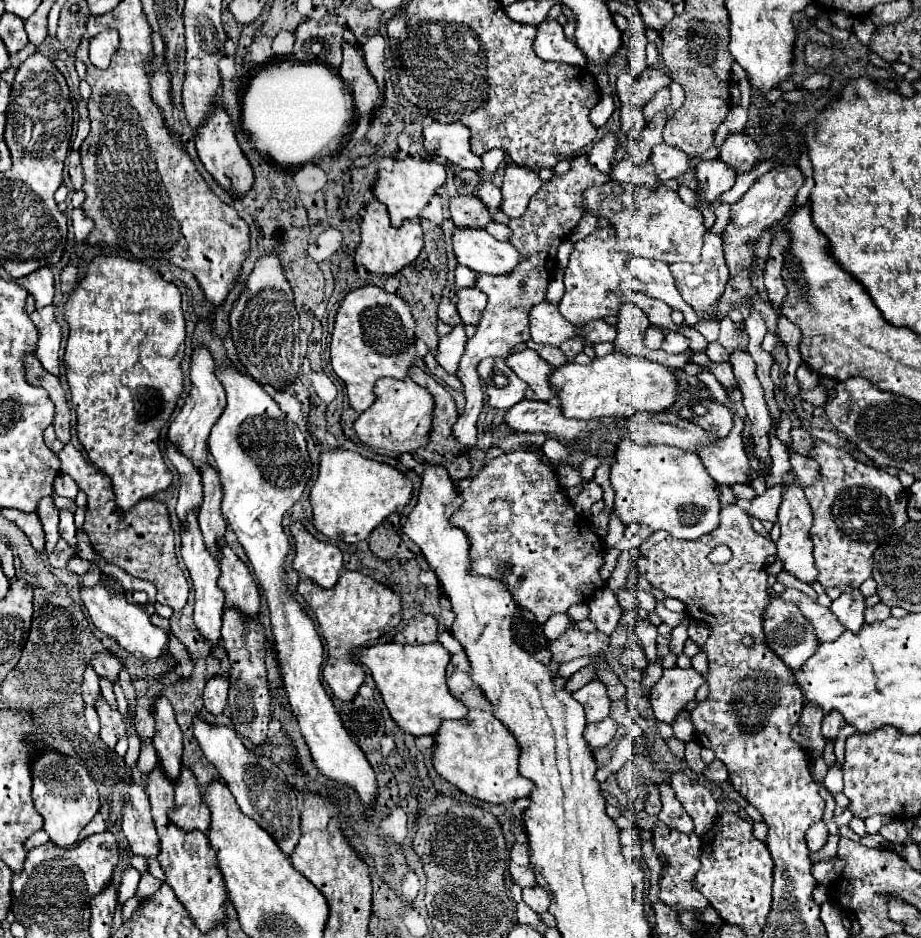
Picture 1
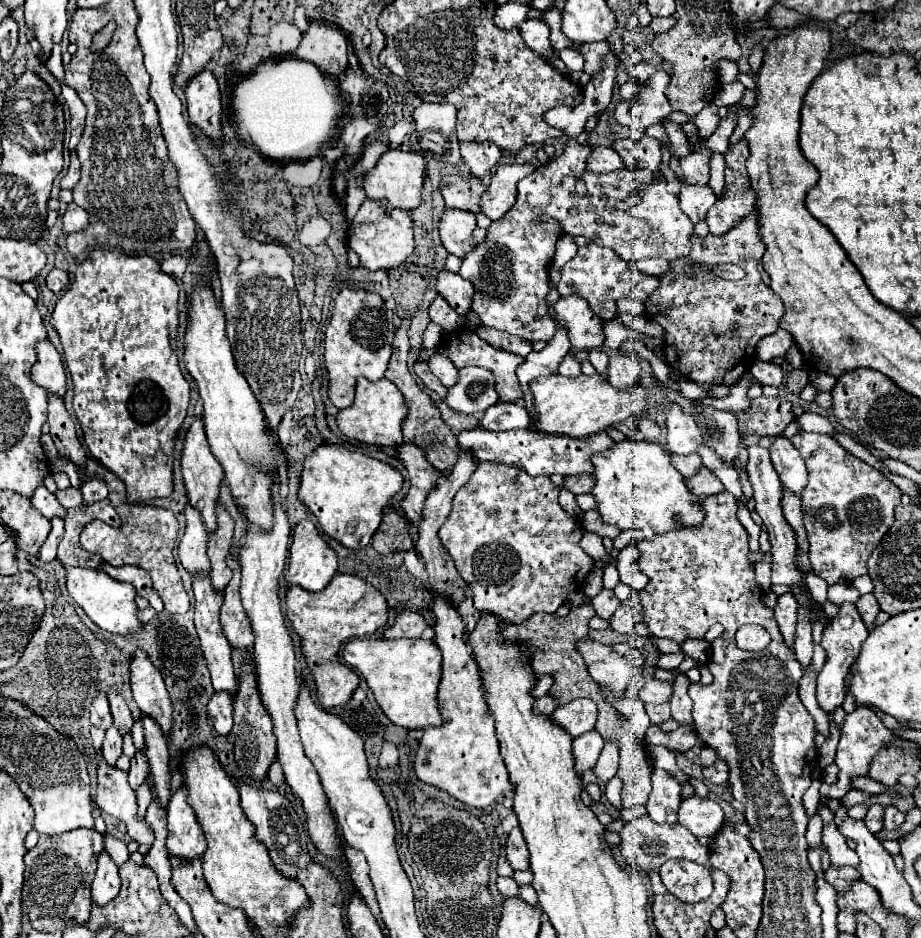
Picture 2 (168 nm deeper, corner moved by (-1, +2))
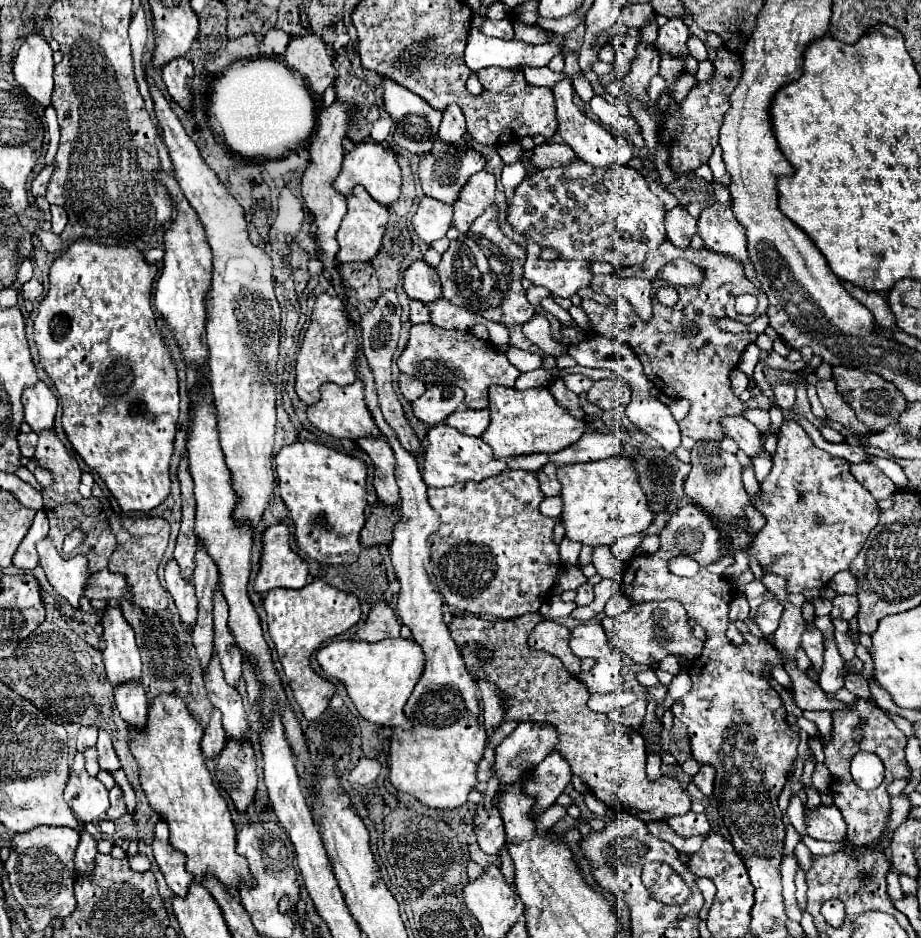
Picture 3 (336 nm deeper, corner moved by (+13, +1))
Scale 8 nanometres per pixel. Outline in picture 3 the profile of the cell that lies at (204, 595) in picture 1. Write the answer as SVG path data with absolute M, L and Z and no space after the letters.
M213 652L207 670L203 670L207 696L215 708L223 712L223 728L231 738L249 740L249 722L241 704L241 694L225 682L217 652Z

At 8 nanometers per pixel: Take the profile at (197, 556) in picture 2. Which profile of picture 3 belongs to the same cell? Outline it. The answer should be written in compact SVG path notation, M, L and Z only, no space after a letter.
M169 560L165 566L165 582L167 582L167 590L175 600L175 606L179 610L181 622L187 630L193 628L195 624L195 616L197 616L197 594L195 594L195 586L193 582L185 580L181 576L181 568L177 564L177 560Z

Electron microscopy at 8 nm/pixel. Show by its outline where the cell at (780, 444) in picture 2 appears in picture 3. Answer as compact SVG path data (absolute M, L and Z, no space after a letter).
M727 416L725 420L721 420L721 424L725 424L725 434L731 436L733 440L737 440L739 448L755 458L757 454L761 454L763 448L763 438L761 432L743 416Z

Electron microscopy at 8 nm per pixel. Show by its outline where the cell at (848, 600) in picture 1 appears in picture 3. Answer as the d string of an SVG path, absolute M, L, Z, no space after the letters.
M831 618L831 624L833 624L833 638L835 638L835 644L837 644L837 650L844 660L852 660L855 657L855 646L851 642L849 622L845 622L841 618Z

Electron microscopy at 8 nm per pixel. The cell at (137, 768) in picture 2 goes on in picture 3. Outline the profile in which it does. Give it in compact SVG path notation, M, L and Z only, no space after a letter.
M115 784L115 786L109 790L109 800L111 800L111 806L109 806L107 816L109 816L111 820L117 820L117 818L121 818L121 816L127 814L125 798L123 798L123 792L121 792L119 784Z

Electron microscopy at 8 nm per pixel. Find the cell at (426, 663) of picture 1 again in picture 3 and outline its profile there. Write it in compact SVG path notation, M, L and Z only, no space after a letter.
M387 638L379 642L333 640L317 652L317 660L331 678L337 678L345 684L349 698L355 702L365 720L379 726L413 726L403 708L425 668L425 654L413 638Z

